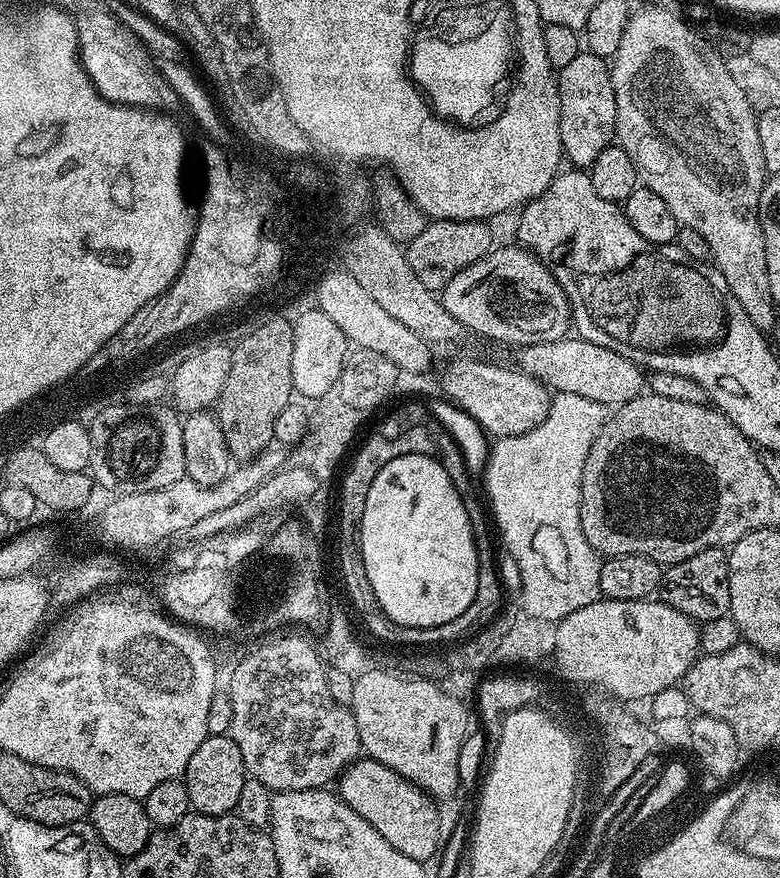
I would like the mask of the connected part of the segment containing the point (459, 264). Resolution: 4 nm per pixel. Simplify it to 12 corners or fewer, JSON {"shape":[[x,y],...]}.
{"shape":[[432,220],[406,245],[418,282],[443,289],[494,248],[482,220]]}

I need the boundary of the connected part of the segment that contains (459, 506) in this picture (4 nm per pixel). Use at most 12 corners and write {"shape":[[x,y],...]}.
{"shape":[[434,458],[378,470],[360,557],[393,624],[478,590],[466,506]]}

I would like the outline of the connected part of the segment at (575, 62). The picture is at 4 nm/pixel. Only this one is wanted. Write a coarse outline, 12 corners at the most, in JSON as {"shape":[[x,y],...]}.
{"shape":[[581,50],[558,72],[569,165],[616,138],[609,61]]}

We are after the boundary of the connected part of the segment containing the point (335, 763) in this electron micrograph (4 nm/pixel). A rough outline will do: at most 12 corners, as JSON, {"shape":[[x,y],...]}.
{"shape":[[279,636],[227,677],[245,773],[327,789],[362,756],[317,645]]}

